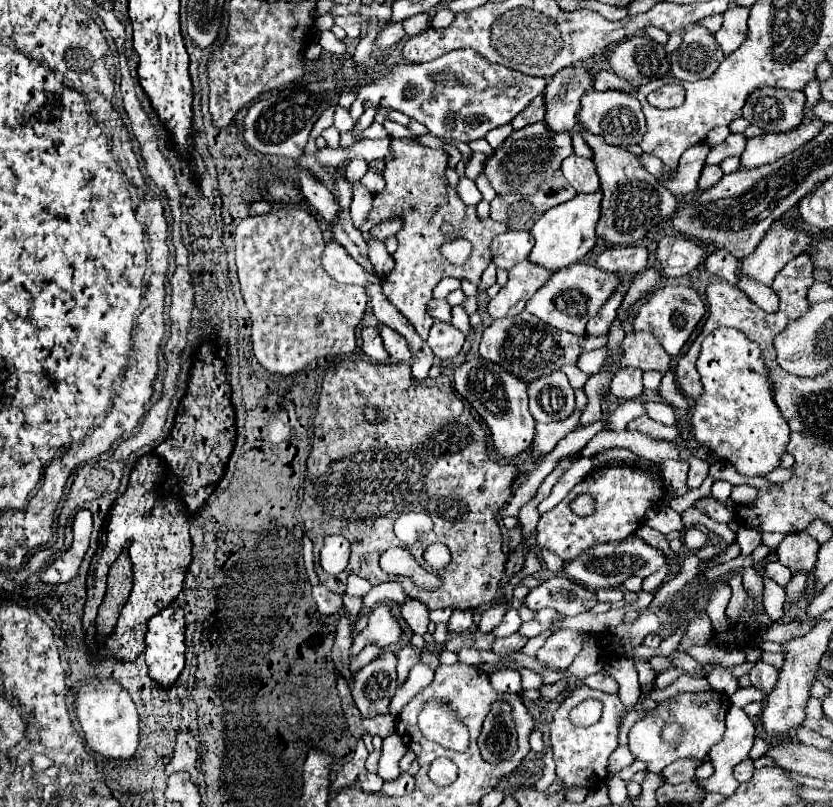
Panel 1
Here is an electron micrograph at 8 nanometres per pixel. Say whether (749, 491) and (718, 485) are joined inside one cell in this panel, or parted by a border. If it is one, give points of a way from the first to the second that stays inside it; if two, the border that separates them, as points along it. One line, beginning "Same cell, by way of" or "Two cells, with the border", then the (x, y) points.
Two cells, with the border (732, 485), (732, 492), (730, 493), (730, 497), (736, 505)

